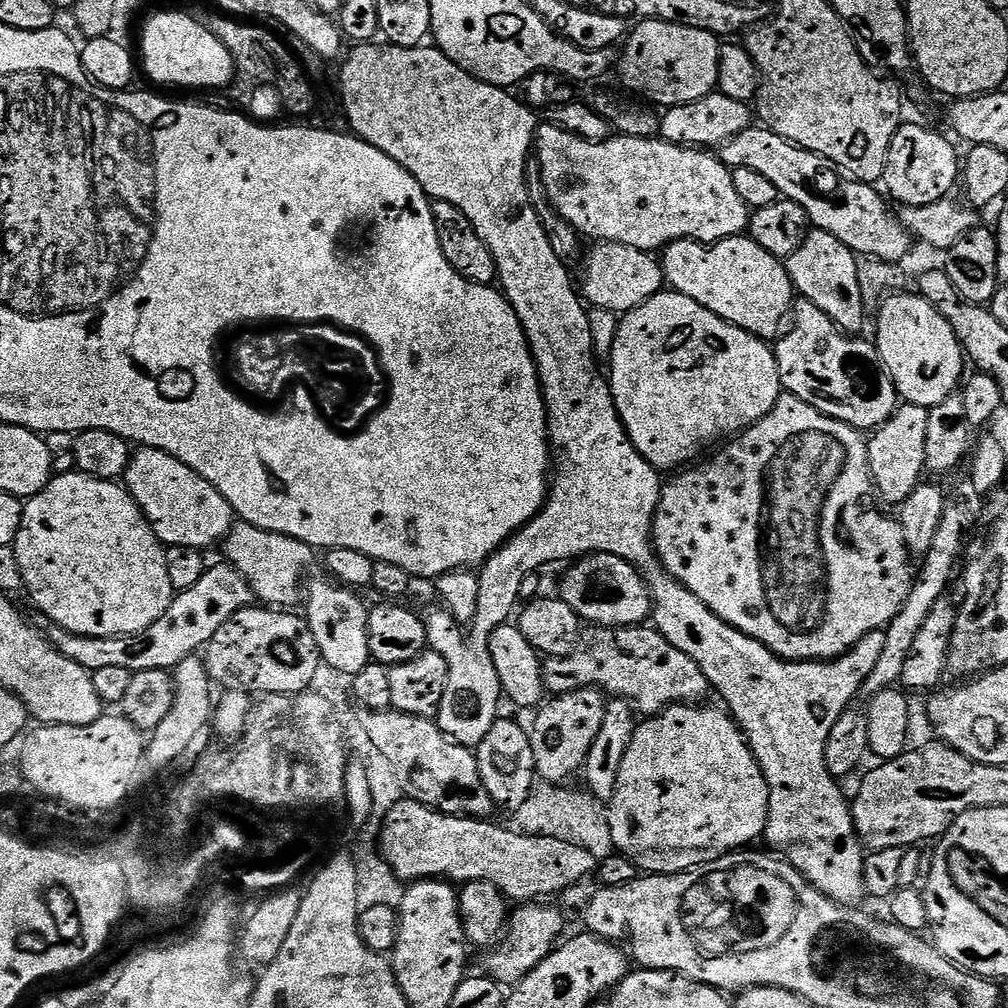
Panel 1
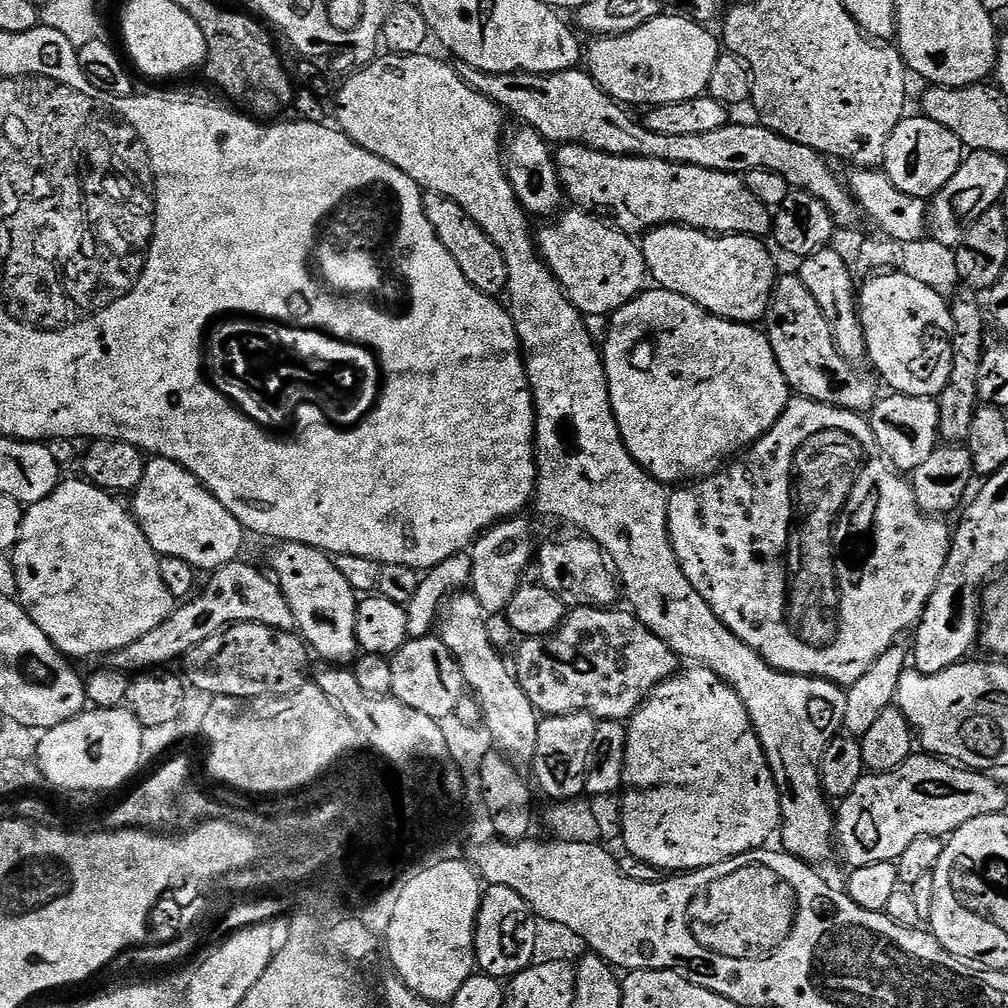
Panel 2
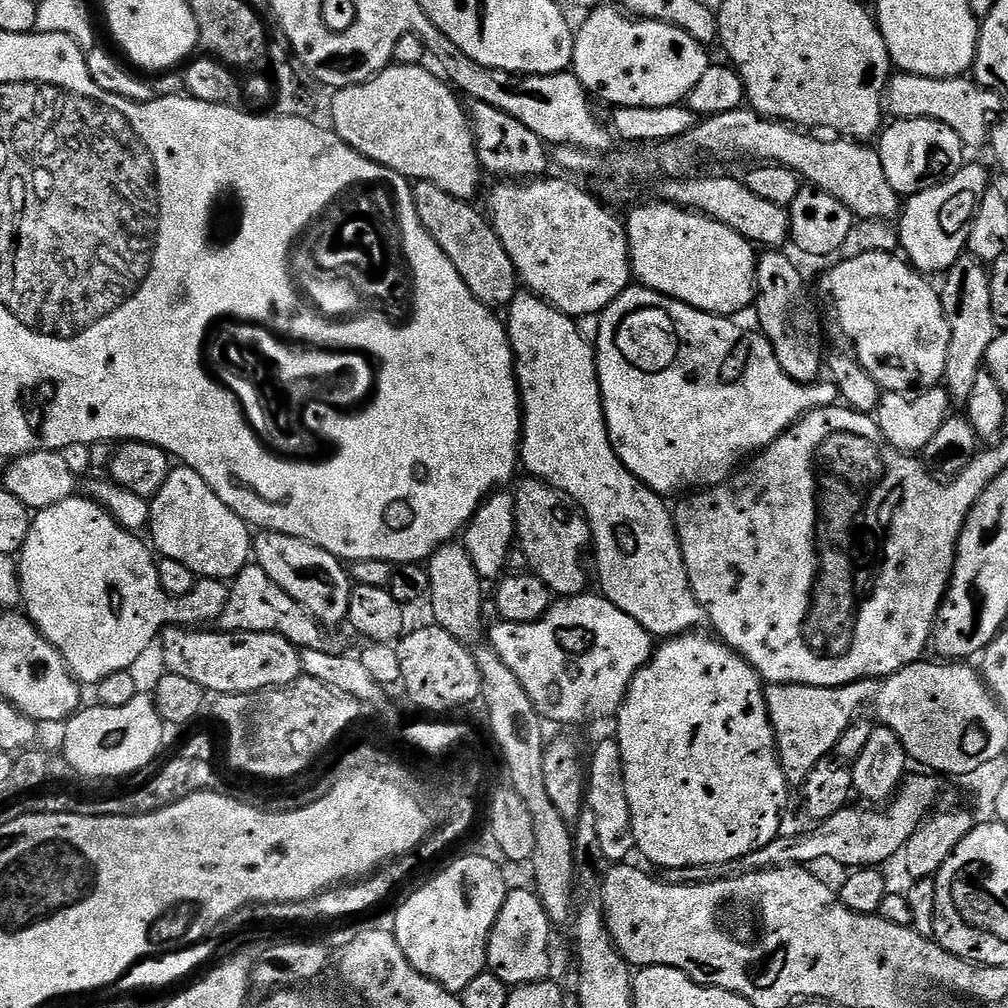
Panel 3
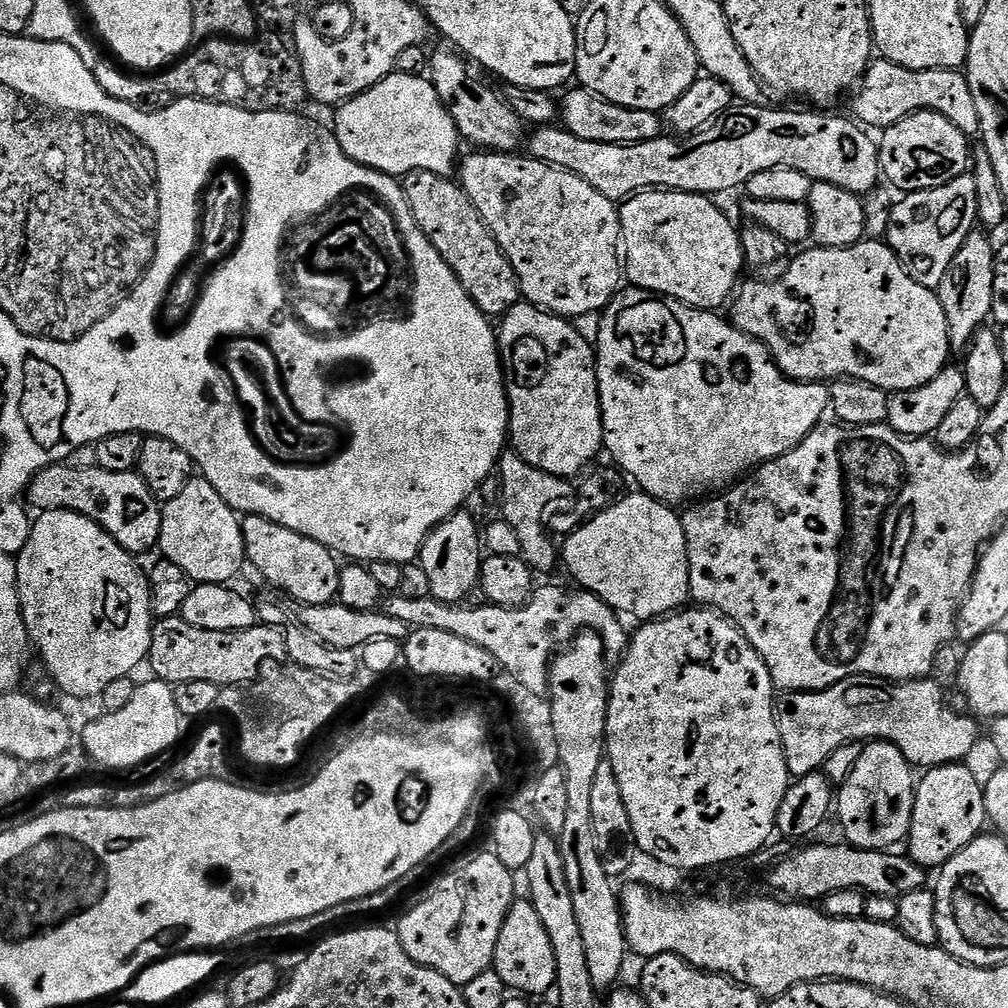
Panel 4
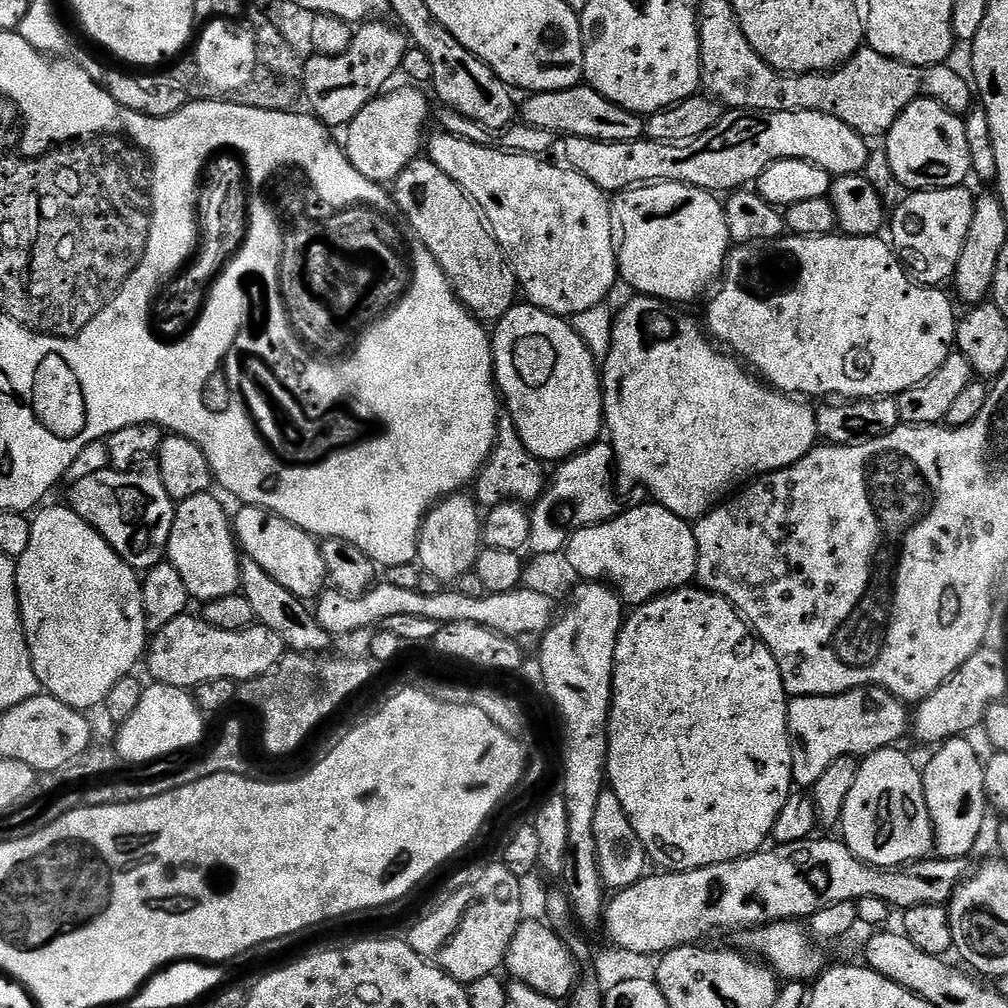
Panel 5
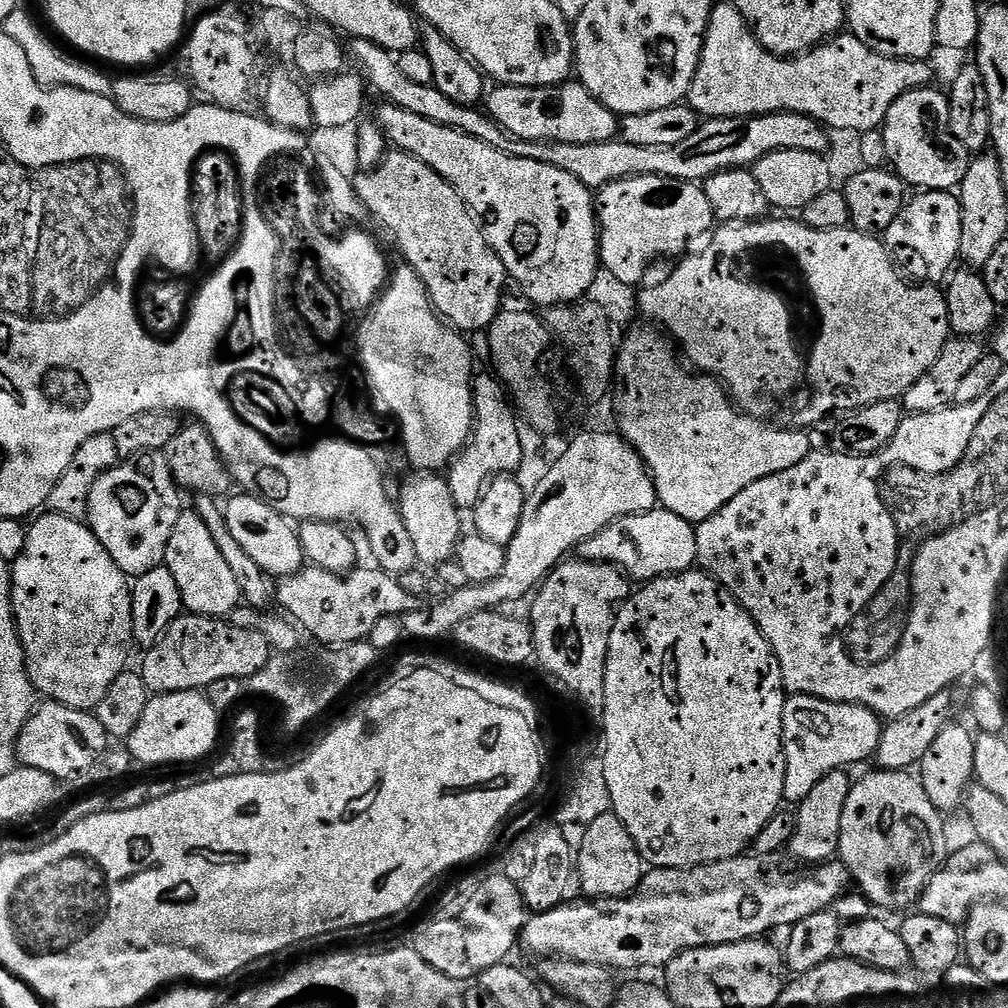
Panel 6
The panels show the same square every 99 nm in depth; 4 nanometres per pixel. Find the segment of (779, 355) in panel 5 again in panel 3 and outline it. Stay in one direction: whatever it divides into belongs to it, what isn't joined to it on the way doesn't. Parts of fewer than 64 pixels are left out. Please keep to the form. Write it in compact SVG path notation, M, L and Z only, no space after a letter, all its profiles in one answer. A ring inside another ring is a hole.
M860 252L836 264L820 280L820 288L832 303L832 316L840 332L853 344L854 355L879 382L884 392L915 393L935 388L944 379L946 350L950 350L950 326L942 310L940 293L927 284L899 255L890 252Z

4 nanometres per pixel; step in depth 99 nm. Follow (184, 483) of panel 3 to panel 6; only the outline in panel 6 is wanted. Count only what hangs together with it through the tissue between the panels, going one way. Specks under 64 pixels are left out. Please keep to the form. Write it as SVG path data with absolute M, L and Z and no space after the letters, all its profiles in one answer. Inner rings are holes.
M195 510L181 511L178 526L174 526L174 534L170 534L170 542L166 546L163 567L174 574L184 607L191 615L228 618L241 607L238 578L234 578L234 570L230 570L226 558L222 558L222 550L218 550L218 542L214 542L210 526L206 526Z

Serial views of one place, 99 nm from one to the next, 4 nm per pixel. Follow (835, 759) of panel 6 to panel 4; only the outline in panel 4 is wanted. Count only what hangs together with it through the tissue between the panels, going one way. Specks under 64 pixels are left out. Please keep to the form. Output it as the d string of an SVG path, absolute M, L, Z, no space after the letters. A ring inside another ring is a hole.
M851 676L832 688L823 688L820 692L794 692L785 695L778 708L778 719L789 773L799 778L823 769L826 758L830 758L830 754L834 754L838 746L849 743L853 738L894 738L908 763L920 770L964 762L976 740L982 736L979 728L981 725L971 715L963 711L955 712L944 701L944 692L934 681L935 679L925 678L900 683L880 680L877 676Z

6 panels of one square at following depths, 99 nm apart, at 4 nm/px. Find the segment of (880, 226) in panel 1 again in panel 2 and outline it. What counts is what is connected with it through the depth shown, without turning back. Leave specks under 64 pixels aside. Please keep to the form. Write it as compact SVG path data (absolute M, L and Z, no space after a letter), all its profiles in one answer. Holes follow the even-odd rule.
M460 64L460 77L478 94L490 98L503 108L509 117L517 116L521 125L538 130L544 139L553 145L584 144L611 156L637 156L638 158L658 158L666 162L678 162L686 166L702 166L706 170L743 174L750 170L770 170L782 174L793 189L809 192L830 210L837 225L852 224L858 217L856 200L848 191L847 183L839 180L827 168L825 157L810 146L790 142L774 134L774 130L759 122L752 124L723 124L718 130L707 134L685 134L663 136L654 134L647 123L635 124L628 117L625 105L607 96L596 85L596 79L579 67L568 68L564 72L511 72L494 74L483 72L469 64Z

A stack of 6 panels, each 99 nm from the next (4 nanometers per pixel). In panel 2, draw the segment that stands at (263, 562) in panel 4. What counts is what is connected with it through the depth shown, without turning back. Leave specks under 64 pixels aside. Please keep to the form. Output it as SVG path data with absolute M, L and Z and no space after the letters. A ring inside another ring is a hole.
M281 543L280 548L272 556L272 568L274 579L286 594L286 602L290 602L290 610L294 610L296 627L299 635L313 653L321 656L321 661L332 666L348 666L357 659L360 643L356 637L356 610L358 607L358 594L342 578L338 571L335 559L329 553L320 552L317 548L311 548L305 544Z

